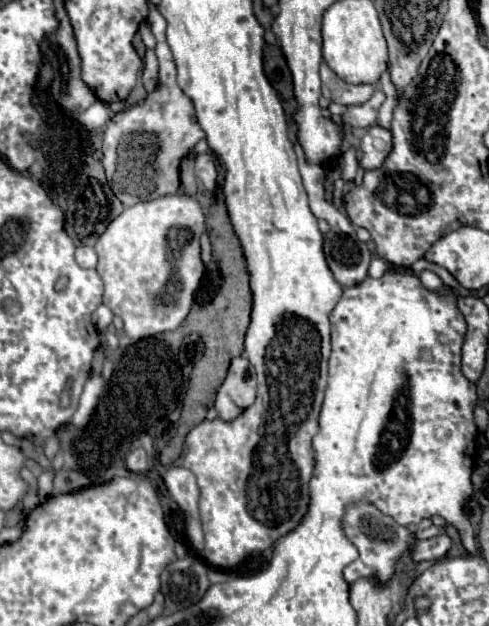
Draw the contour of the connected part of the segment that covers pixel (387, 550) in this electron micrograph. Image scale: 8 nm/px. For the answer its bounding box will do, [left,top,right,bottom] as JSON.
[343,500,451,586]

